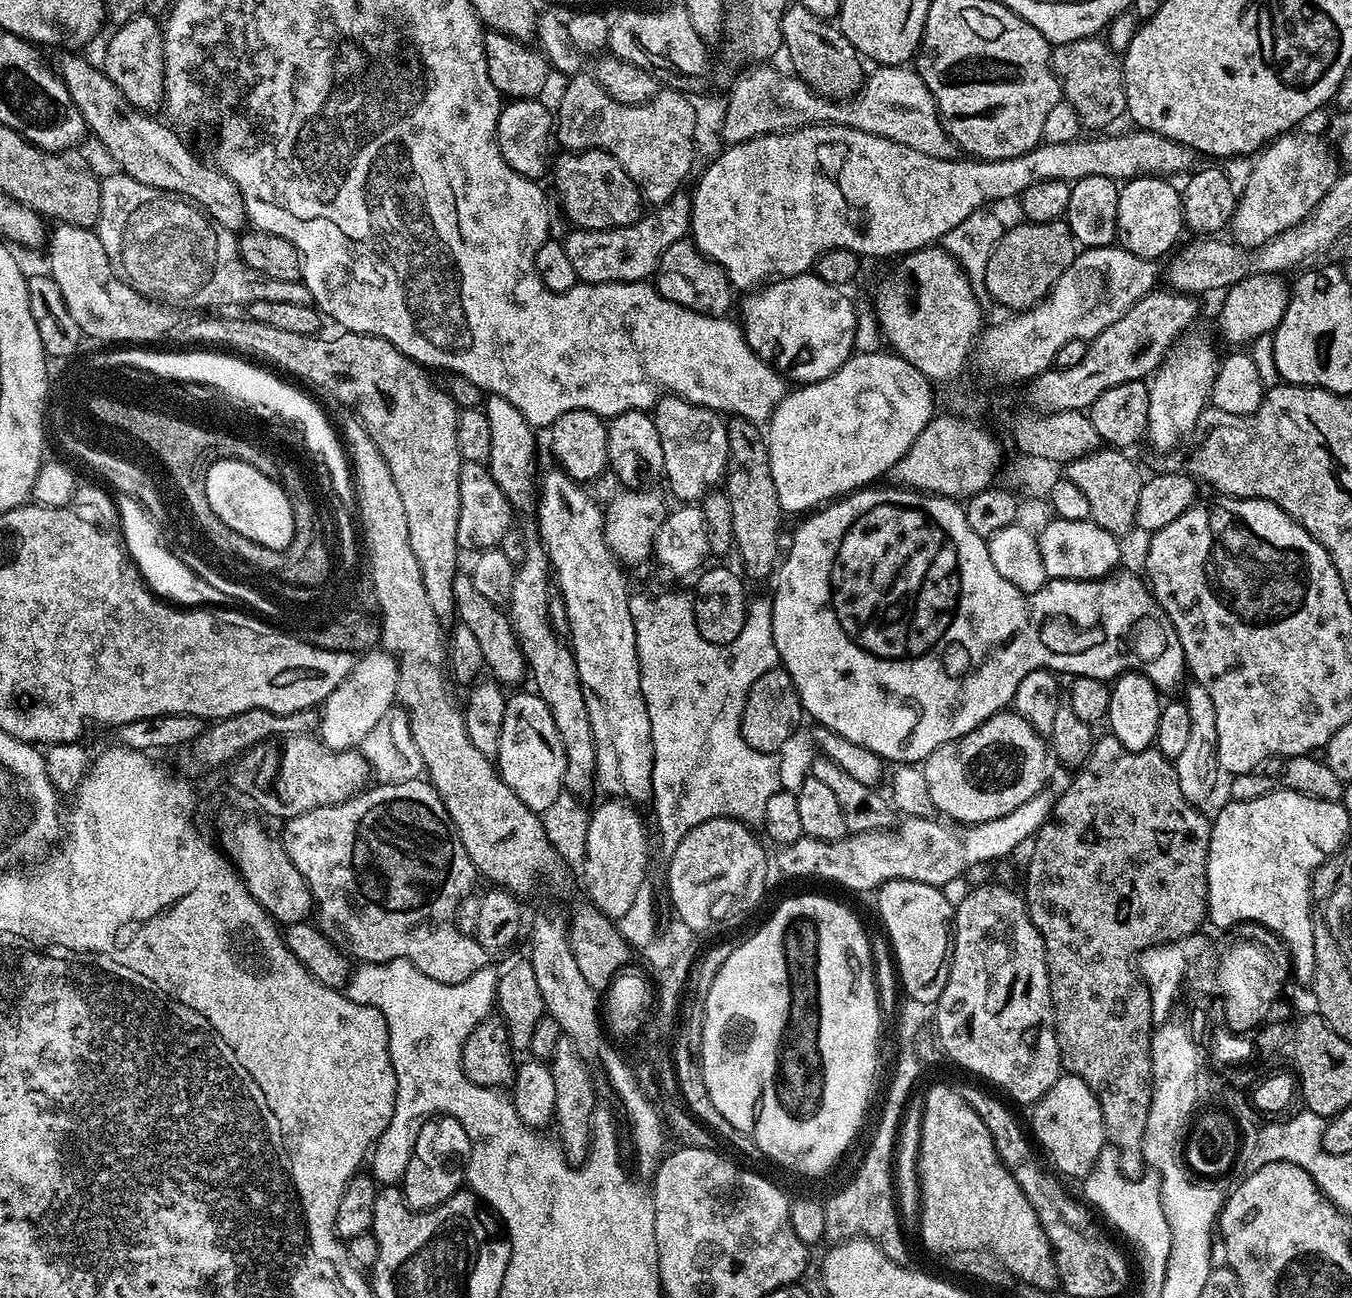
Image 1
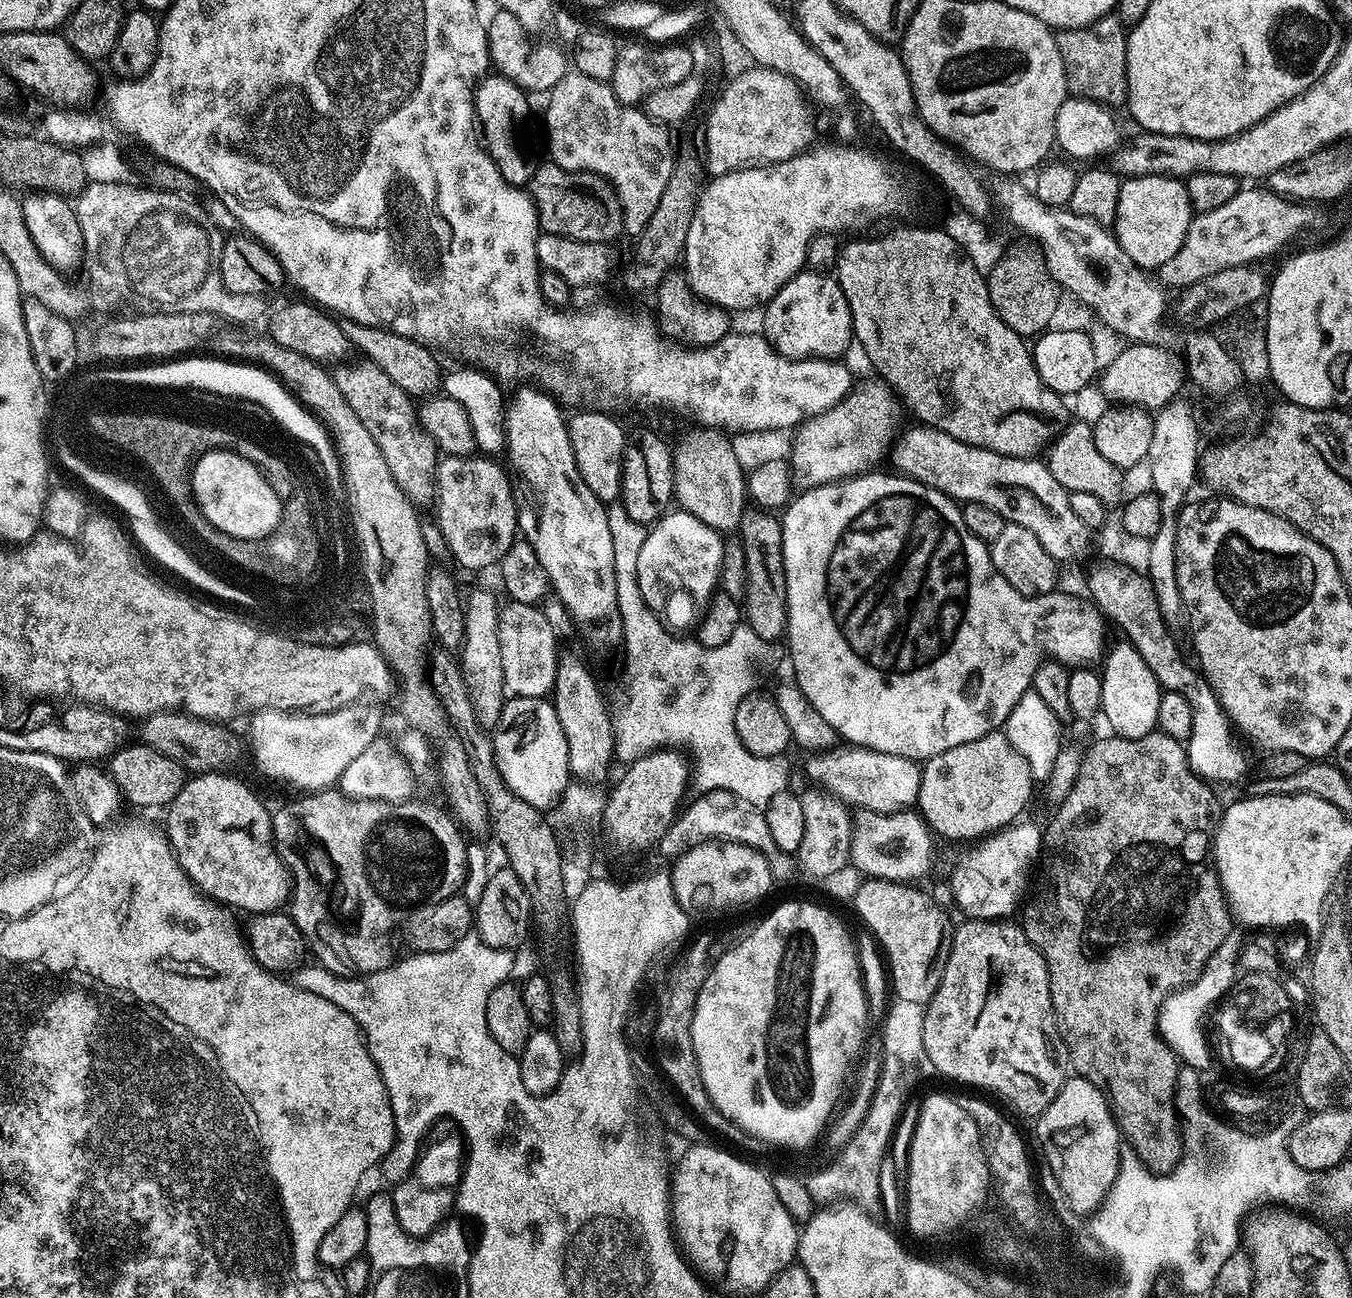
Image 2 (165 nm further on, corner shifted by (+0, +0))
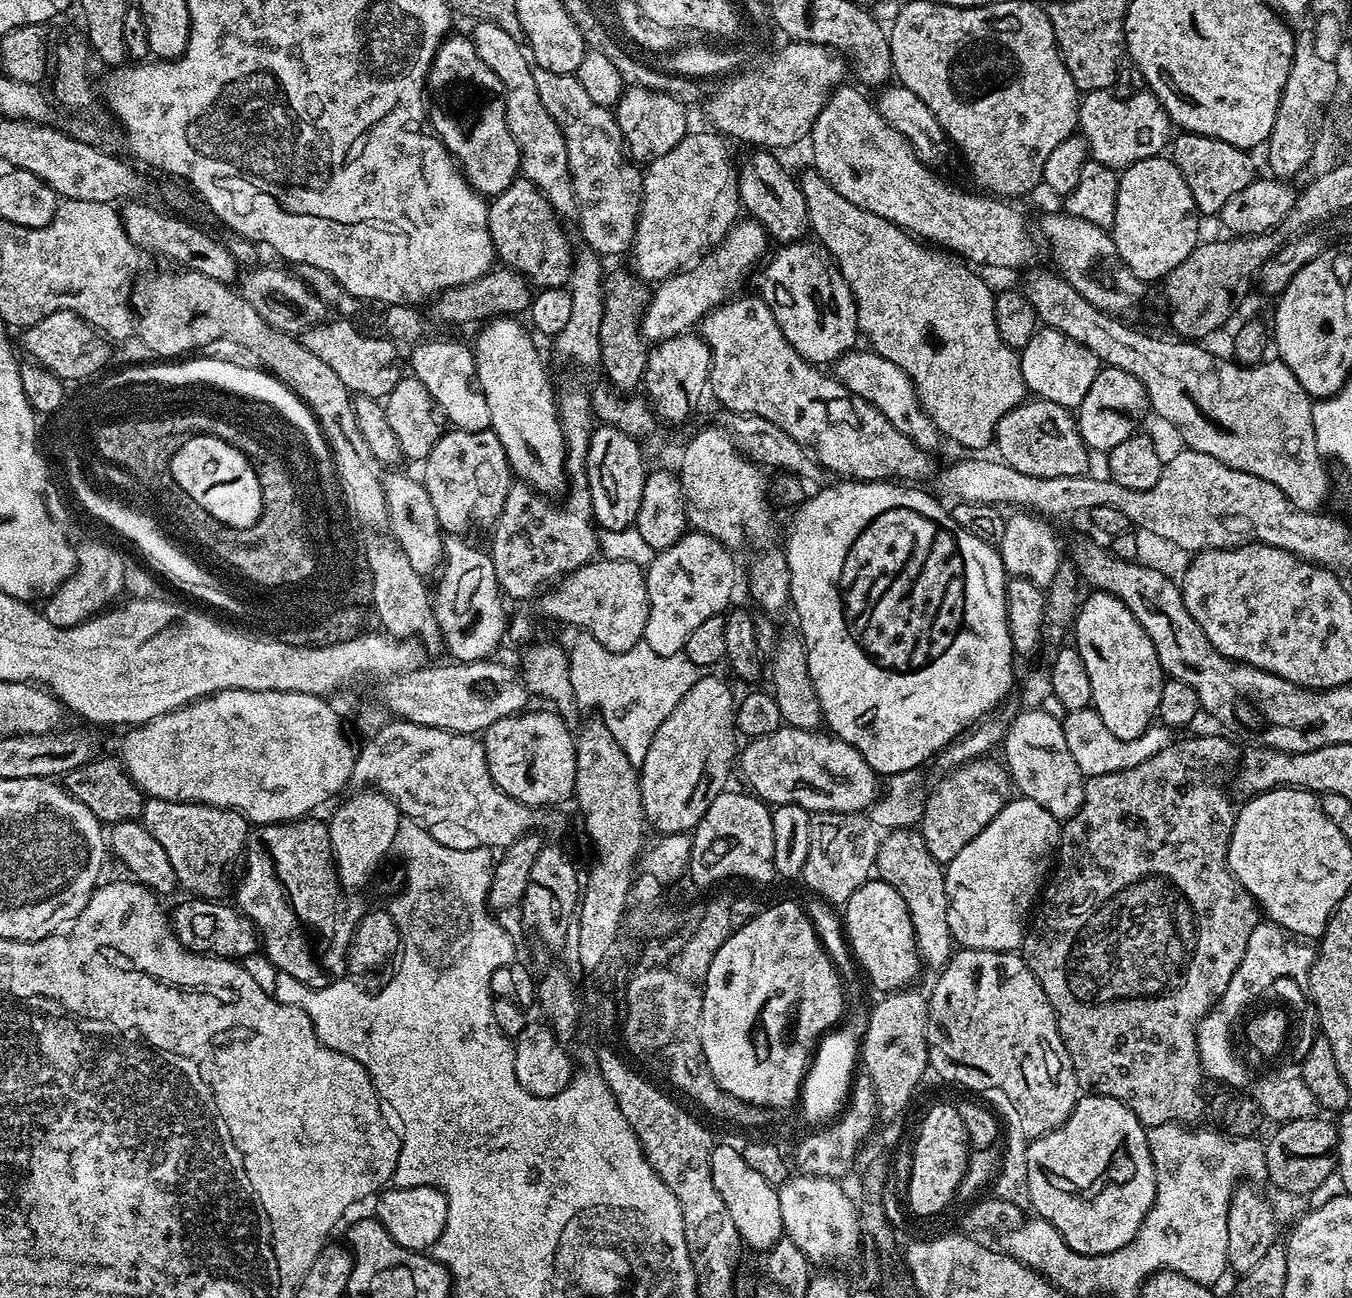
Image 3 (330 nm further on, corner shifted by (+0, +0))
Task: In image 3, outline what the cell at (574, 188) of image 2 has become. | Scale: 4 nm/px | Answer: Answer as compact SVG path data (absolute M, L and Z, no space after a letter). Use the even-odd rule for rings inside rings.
M517 178L510 186L506 186L506 190L495 196L488 206L488 229L499 263L505 268L520 272L537 289L565 287L572 277L574 244L568 241L568 236L559 223L563 224L548 199L536 189L534 182L523 178Z

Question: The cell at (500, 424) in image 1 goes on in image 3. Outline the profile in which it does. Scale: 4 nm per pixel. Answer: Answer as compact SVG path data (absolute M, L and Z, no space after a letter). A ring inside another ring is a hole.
M425 339L411 349L411 375L415 376L426 390L438 402L444 412L445 421L453 429L461 432L487 432L492 427L490 422L490 406L486 406L486 398L480 385L476 383L476 358L471 347L459 344L456 340Z

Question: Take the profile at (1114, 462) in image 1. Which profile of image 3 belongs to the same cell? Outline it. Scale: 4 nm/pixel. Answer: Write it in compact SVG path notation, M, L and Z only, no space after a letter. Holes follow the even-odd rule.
M1029 399L1014 410L1006 413L996 424L994 448L997 448L999 459L1022 474L1030 474L1038 478L1066 478L1082 476L1089 471L1088 456L1090 449L1084 445L1077 417L1069 409L1058 406L1049 400Z

